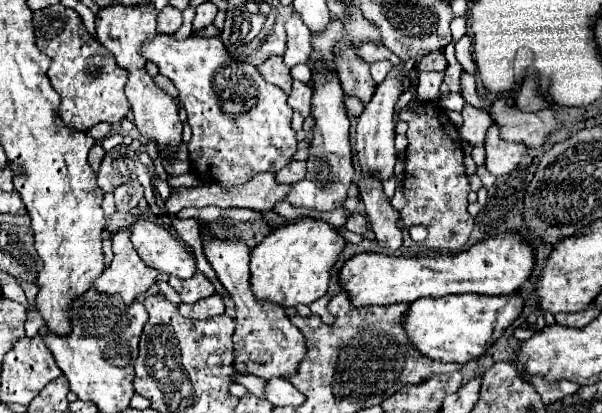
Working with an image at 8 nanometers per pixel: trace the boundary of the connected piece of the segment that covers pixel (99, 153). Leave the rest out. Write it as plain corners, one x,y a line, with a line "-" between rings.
94,144
94,146
92,146
92,150
90,150
90,154
88,154
88,162
90,162
90,166
92,166
94,172
98,172
104,154
106,154
106,150
104,150
100,144

